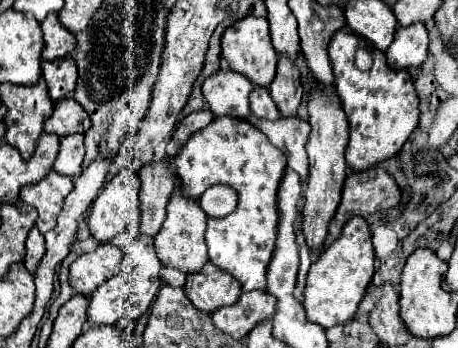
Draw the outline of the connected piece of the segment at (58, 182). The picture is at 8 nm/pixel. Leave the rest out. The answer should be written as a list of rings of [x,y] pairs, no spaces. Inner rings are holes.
[[[51,172],[39,184],[25,186],[25,190],[21,190],[19,198],[39,212],[37,228],[41,234],[47,234],[49,230],[55,228],[57,218],[63,210],[63,202],[71,190],[73,190],[73,180],[57,172]]]

